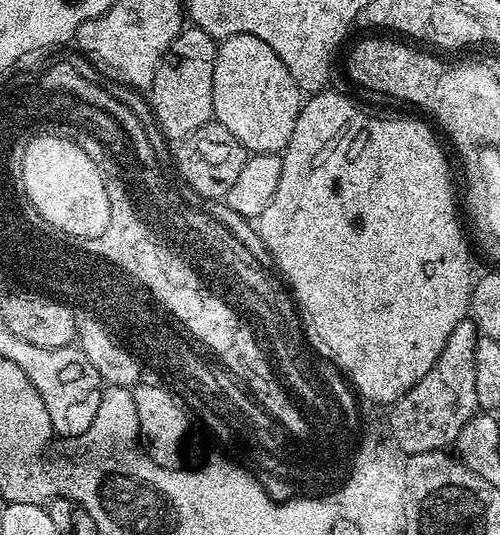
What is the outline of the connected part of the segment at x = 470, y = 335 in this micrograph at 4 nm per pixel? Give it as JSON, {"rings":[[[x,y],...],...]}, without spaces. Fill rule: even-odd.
{"rings":[[[472,318],[459,321],[459,325],[451,329],[451,337],[447,337],[447,345],[443,345],[443,353],[439,353],[435,365],[431,365],[421,380],[388,408],[389,431],[409,457],[452,448],[459,433],[463,433],[463,425],[478,414],[475,397],[475,345],[478,338]]]}

